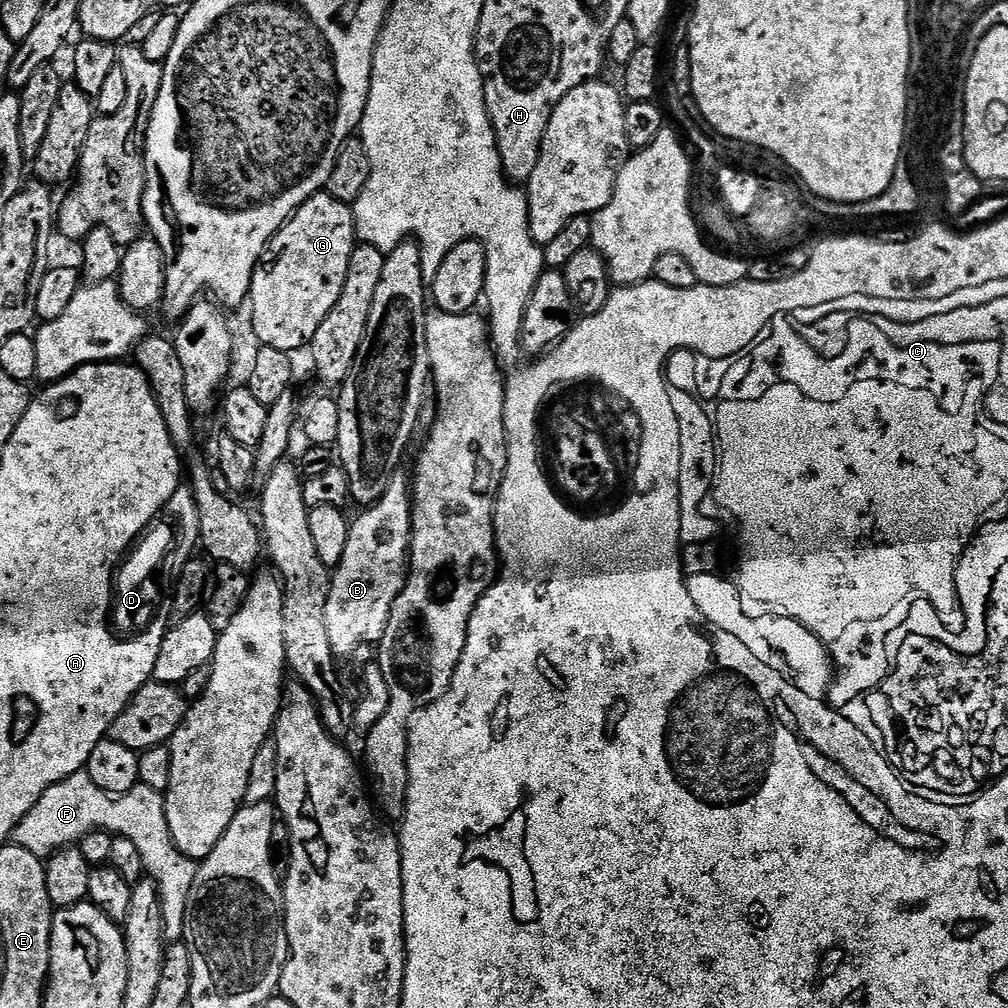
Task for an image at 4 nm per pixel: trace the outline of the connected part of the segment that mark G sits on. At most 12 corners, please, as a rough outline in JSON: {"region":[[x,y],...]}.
{"region":[[317,192],[252,272],[252,332],[296,354],[330,314],[356,217]]}

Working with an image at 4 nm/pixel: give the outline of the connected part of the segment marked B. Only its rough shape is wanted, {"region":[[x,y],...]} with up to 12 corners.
{"region":[[409,481],[349,523],[331,573],[337,658],[379,645],[406,579]]}

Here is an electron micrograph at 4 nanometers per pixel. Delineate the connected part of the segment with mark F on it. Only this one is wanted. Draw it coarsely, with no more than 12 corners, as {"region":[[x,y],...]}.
{"region":[[87,770],[50,786],[11,843],[47,858],[97,830],[130,838],[183,941],[198,864],[170,834],[164,792],[116,795]]}

